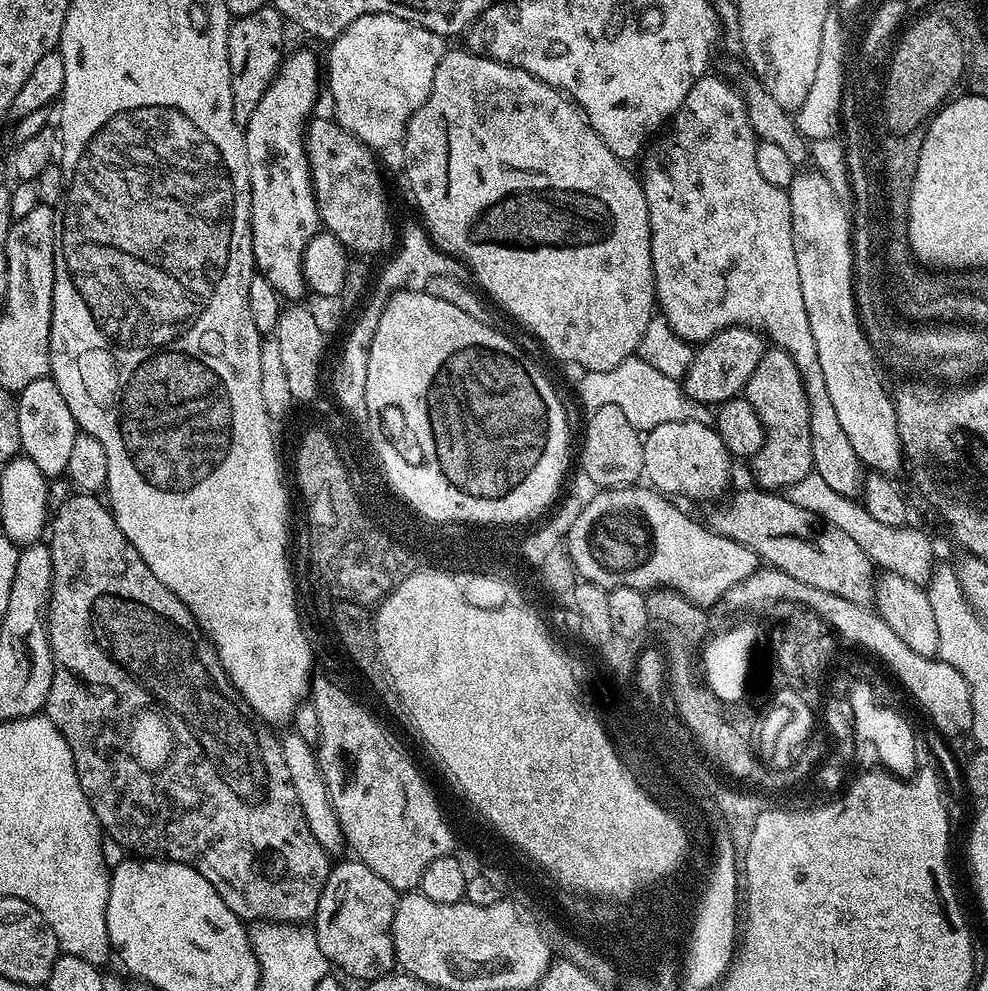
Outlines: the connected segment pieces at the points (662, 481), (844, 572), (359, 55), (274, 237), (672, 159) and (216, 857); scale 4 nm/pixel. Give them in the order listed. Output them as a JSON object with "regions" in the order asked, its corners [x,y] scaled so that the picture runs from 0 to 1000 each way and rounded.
{"regions":[[[[701,424],[670,426],[670,430],[662,430],[662,434],[655,436],[651,445],[652,480],[655,487],[665,496],[675,498],[680,503],[688,503],[684,501],[692,499],[697,501],[700,505],[725,505],[729,499],[732,502],[738,495],[737,483],[741,480],[743,464],[737,459],[735,450],[722,429]]],[[[760,491],[754,496],[742,495],[736,502],[738,505],[734,513],[722,515],[719,526],[721,536],[746,545],[748,549],[756,549],[774,570],[789,573],[808,587],[816,587],[828,595],[836,595],[836,599],[848,599],[848,603],[856,603],[856,607],[879,612],[886,606],[887,585],[883,564],[872,555],[872,551],[868,551],[868,547],[864,547],[864,543],[860,543],[860,539],[852,539],[852,535],[841,531],[832,531],[830,522],[820,515],[812,515],[812,511],[804,511],[797,499]]],[[[370,14],[342,38],[335,41],[330,61],[330,91],[338,97],[339,122],[358,135],[378,151],[397,149],[409,140],[409,132],[413,129],[415,119],[435,99],[439,87],[439,71],[443,71],[443,63],[447,63],[451,51],[450,37],[439,34],[427,26],[414,20],[399,18],[399,14]]],[[[293,51],[247,129],[255,193],[258,273],[268,279],[273,289],[291,305],[303,304],[304,298],[310,295],[308,253],[314,240],[326,230],[312,171],[312,152],[308,150],[308,134],[312,122],[317,120],[317,109],[325,92],[325,62],[323,65],[310,52]]],[[[714,75],[700,85],[692,106],[684,112],[674,132],[650,157],[650,185],[660,233],[658,252],[667,318],[682,337],[695,345],[712,345],[736,331],[763,331],[784,350],[796,353],[812,377],[818,399],[822,471],[840,494],[865,502],[872,492],[872,469],[868,458],[864,458],[864,450],[860,450],[860,442],[852,435],[836,395],[836,384],[832,382],[824,337],[820,337],[820,321],[816,321],[816,305],[812,305],[808,264],[804,264],[800,200],[795,191],[779,188],[767,172],[763,160],[767,142],[759,127],[753,100],[732,76],[721,76]]],[[[93,498],[73,499],[77,501],[71,502],[58,517],[56,514],[51,525],[55,579],[47,629],[53,665],[57,668],[58,676],[51,692],[47,721],[71,753],[83,801],[87,801],[102,837],[107,841],[108,847],[117,848],[139,865],[175,868],[178,872],[187,872],[200,878],[200,882],[204,882],[204,886],[209,886],[209,890],[213,890],[213,894],[221,898],[225,910],[229,910],[229,914],[233,914],[233,918],[237,918],[237,922],[248,930],[308,932],[315,929],[330,894],[334,879],[334,861],[326,858],[322,846],[318,846],[314,834],[310,834],[306,809],[302,809],[302,797],[298,797],[298,789],[294,789],[289,765],[285,765],[285,753],[281,743],[256,719],[245,700],[236,692],[221,664],[219,654],[202,637],[202,629],[196,624],[196,620],[176,598],[168,595],[168,591],[164,591],[160,583],[156,583],[156,575],[152,575],[152,571],[144,567],[144,559],[140,559],[140,555],[136,555],[136,551],[123,539],[108,508]]]]}

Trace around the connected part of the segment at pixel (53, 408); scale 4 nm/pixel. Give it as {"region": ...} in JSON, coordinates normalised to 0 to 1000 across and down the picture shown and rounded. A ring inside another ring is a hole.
{"region":[[[51,381],[30,385],[16,400],[18,410],[18,434],[22,437],[20,451],[23,459],[45,480],[64,481],[69,474],[71,458],[78,438],[77,423],[67,410],[67,402],[59,398],[59,390]]]}

